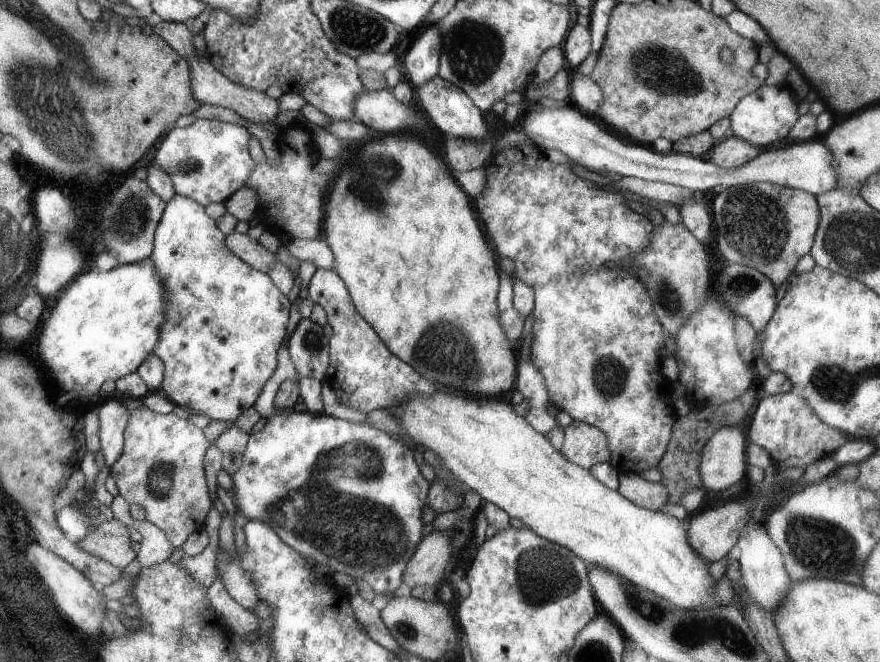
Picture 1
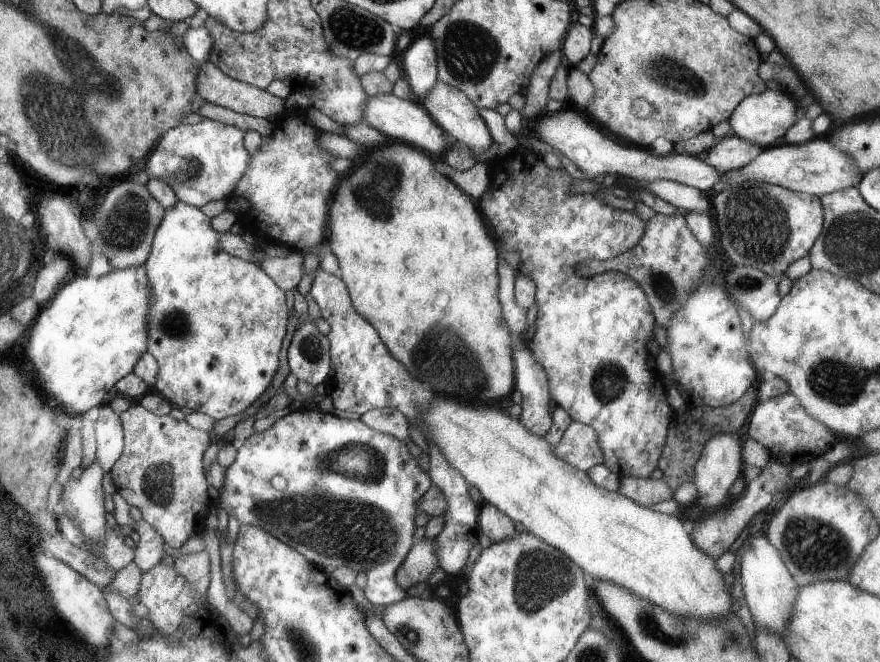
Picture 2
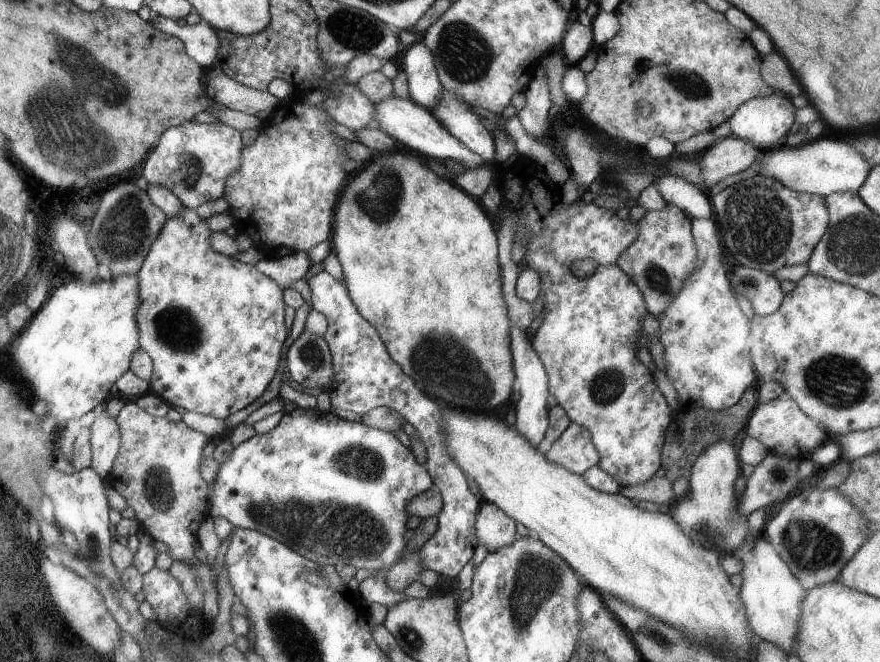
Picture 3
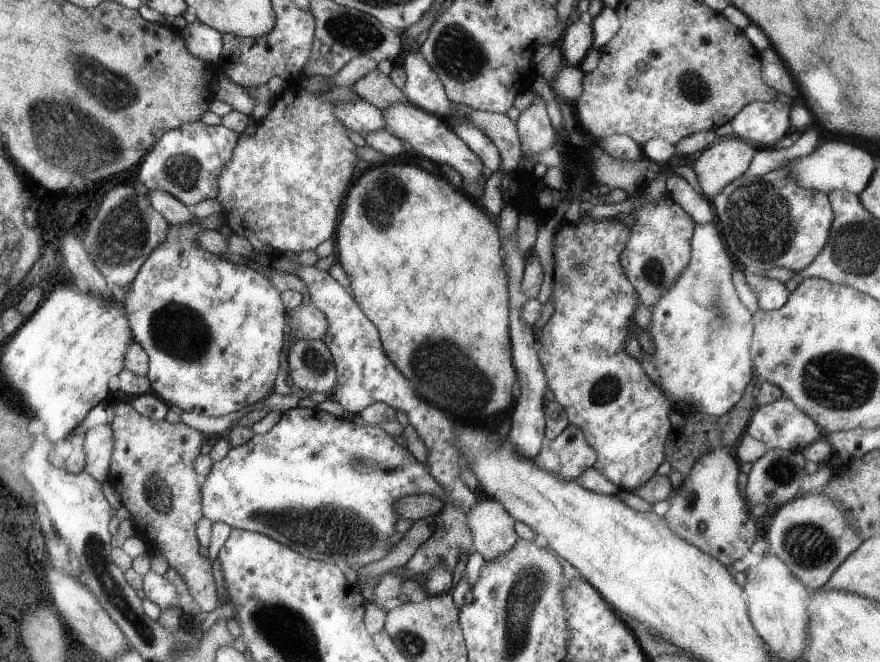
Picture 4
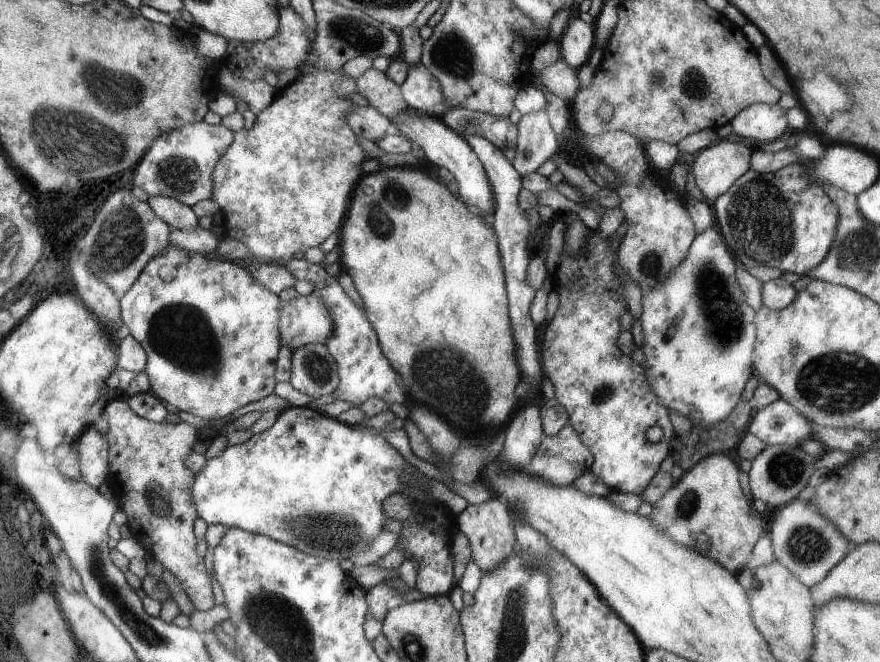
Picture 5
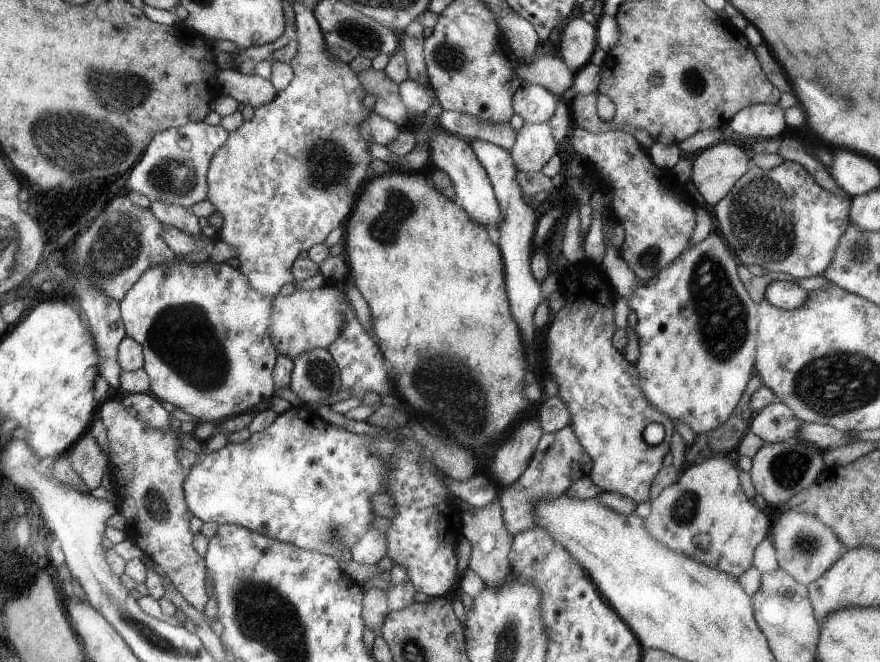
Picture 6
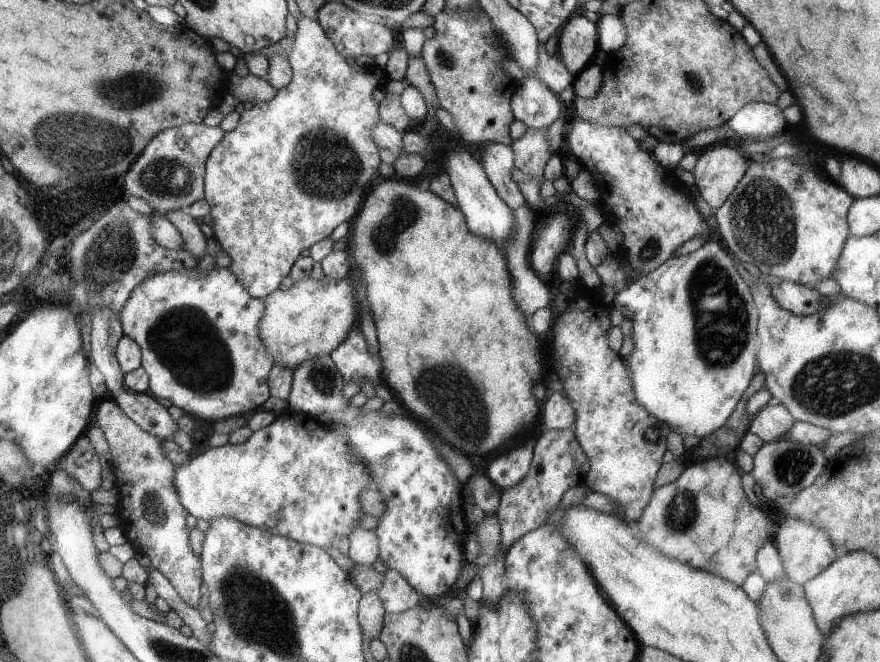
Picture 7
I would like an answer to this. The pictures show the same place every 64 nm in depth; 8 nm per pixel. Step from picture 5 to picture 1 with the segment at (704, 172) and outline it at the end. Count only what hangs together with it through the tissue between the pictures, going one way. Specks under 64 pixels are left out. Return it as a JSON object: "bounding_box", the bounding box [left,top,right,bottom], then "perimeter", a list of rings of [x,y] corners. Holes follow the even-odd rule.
{"bounding_box":[710,134,760,169],"perimeter":[[[730,134],[729,137],[722,139],[717,146],[713,147],[710,161],[722,169],[734,169],[753,161],[760,154],[760,147],[752,146],[744,139]]]}

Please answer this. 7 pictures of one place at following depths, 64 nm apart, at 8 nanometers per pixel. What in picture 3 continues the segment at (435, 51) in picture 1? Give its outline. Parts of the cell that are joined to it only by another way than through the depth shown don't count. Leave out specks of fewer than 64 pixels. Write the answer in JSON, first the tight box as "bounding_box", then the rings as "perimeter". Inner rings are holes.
{"bounding_box":[402,42,445,112],"perimeter":[[[415,42],[402,56],[402,70],[410,86],[408,98],[433,112],[440,104],[445,88],[442,86],[432,52],[424,42]]]}

